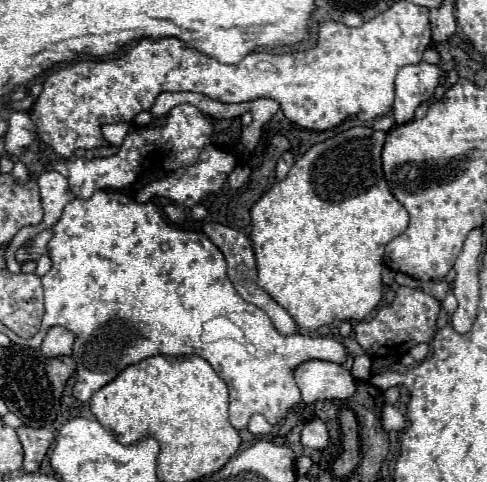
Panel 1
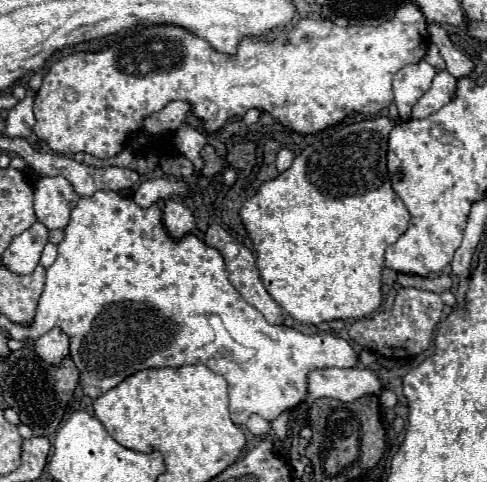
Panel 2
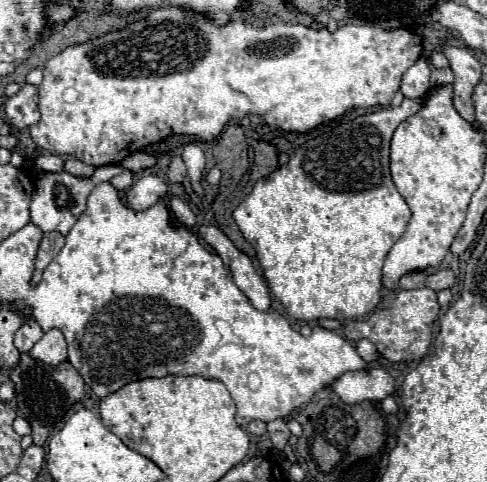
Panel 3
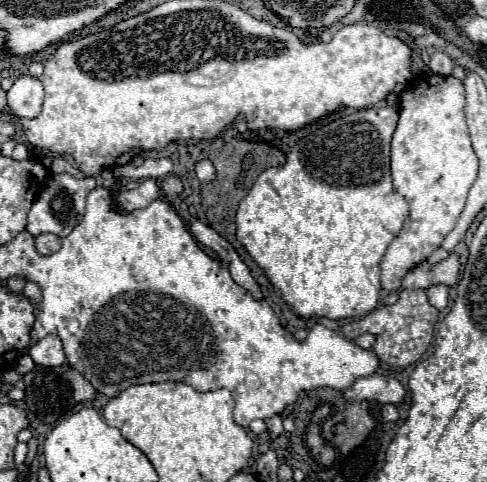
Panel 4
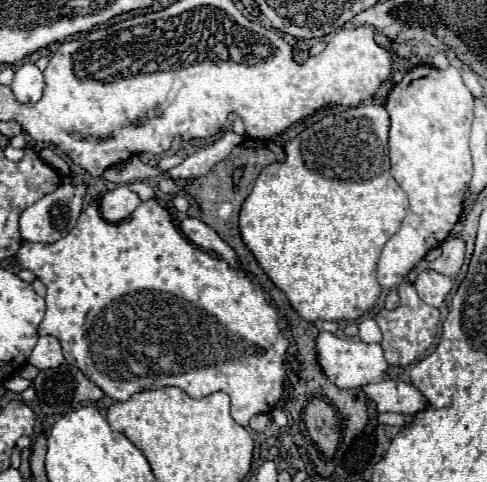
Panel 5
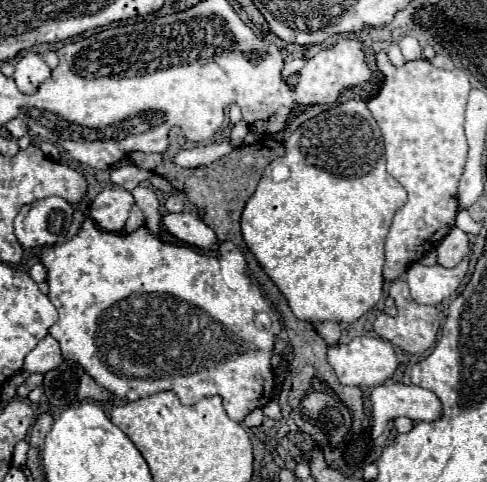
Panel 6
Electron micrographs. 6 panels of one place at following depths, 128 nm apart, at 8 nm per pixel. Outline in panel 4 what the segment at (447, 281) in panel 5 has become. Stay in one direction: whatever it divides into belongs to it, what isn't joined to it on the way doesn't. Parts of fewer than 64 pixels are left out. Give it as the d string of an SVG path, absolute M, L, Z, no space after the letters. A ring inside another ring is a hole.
M444 284L432 286L426 290L426 294L430 298L430 304L436 306L438 310L444 310L448 306L448 286L444 286Z

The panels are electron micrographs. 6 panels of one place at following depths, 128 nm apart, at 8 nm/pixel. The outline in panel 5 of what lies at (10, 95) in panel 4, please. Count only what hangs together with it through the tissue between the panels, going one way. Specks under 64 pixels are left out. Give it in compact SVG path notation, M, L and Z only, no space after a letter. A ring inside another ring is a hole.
M24 64L16 70L12 92L20 104L34 104L40 100L44 90L44 76L34 64Z

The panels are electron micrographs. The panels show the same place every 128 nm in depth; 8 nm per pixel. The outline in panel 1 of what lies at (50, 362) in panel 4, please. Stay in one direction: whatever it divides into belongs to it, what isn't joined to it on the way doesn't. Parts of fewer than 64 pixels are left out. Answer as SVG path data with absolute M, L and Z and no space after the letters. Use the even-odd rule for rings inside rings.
M52 326L40 346L40 350L46 356L64 356L72 354L72 344L74 344L74 334L62 326Z

